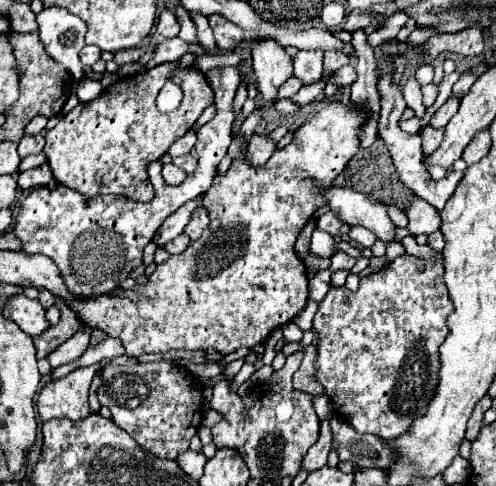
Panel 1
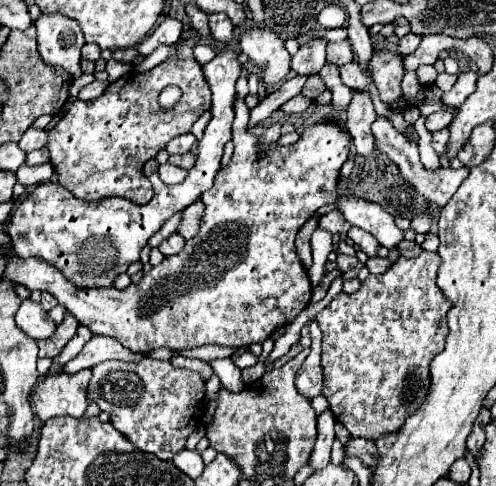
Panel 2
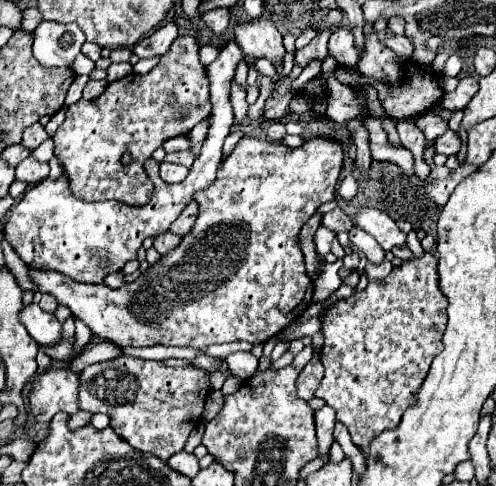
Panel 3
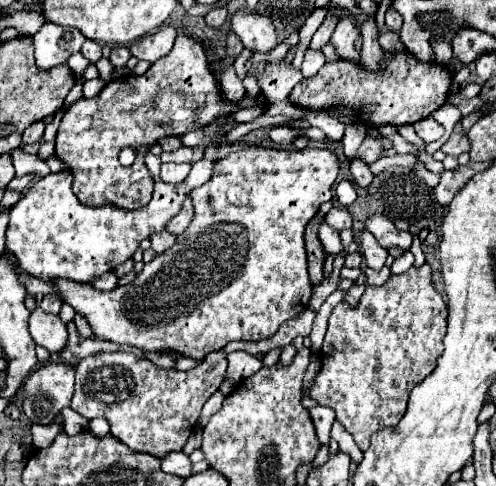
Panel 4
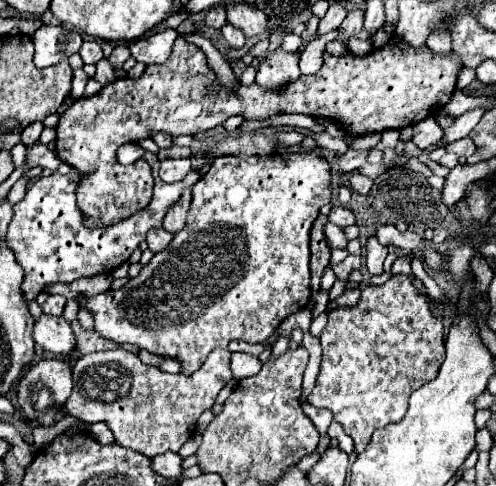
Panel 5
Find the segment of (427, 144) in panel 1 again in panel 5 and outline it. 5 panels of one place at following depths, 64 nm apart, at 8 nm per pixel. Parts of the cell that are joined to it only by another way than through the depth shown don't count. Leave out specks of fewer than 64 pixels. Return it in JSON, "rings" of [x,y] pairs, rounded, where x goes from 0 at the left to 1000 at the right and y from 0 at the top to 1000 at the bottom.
{"rings":[[[931,284],[931,288],[919,288],[911,296],[899,300],[899,313],[915,313],[923,321],[952,321],[956,317],[956,292],[948,284]]]}

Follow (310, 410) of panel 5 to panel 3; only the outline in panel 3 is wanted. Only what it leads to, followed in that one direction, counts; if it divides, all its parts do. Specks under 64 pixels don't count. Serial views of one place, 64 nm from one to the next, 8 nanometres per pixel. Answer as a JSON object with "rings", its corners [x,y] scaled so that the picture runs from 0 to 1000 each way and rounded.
{"rings":[[[653,835],[645,844],[633,848],[637,860],[637,893],[641,893],[641,938],[645,942],[661,942],[665,918],[673,909],[673,868],[677,868],[677,852],[665,835]]]}

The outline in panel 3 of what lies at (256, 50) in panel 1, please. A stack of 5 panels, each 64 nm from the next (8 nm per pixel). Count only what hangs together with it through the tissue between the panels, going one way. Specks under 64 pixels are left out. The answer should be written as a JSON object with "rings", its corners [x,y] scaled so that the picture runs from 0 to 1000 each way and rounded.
{"rings":[[[508,41],[504,49],[476,53],[476,91],[496,115],[540,119],[552,136],[569,136],[577,111],[569,70],[540,41]]]}

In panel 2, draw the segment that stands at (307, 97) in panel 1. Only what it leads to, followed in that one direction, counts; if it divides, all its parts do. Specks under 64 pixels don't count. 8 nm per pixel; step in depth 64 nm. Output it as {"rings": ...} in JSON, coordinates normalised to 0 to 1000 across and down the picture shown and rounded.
{"rings":[[[625,156],[625,160],[617,165],[613,181],[609,181],[609,198],[621,202],[621,206],[633,206],[633,202],[641,202],[653,185],[657,185],[653,165],[649,165],[645,156]]]}

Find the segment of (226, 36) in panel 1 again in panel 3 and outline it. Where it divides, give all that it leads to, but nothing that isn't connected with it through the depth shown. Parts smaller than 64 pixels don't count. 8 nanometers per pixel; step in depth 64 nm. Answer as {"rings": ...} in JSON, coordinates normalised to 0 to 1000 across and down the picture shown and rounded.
{"rings":[[[435,16],[435,21],[423,21],[407,33],[411,49],[435,70],[435,74],[456,74],[460,66],[460,53],[464,53],[464,21],[460,16]]]}

